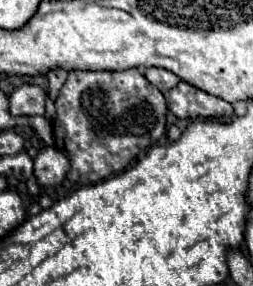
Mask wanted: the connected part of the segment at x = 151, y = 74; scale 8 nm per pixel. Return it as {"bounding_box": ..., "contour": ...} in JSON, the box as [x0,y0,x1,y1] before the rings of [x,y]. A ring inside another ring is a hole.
{"bounding_box":[144,68,180,94],"contour":[[[148,68],[148,70],[144,72],[144,76],[146,76],[162,94],[166,94],[166,90],[174,88],[174,86],[180,82],[180,78],[178,78],[176,74],[168,72],[168,70],[164,70],[164,68]]]}

